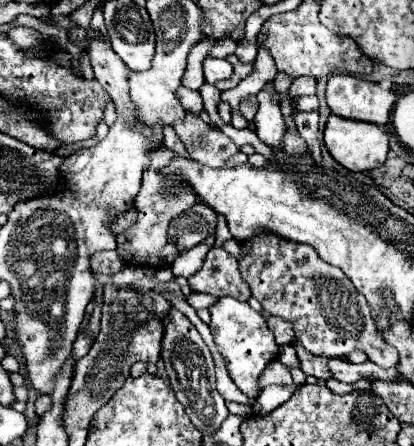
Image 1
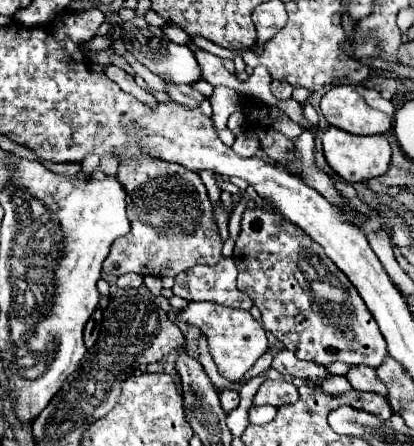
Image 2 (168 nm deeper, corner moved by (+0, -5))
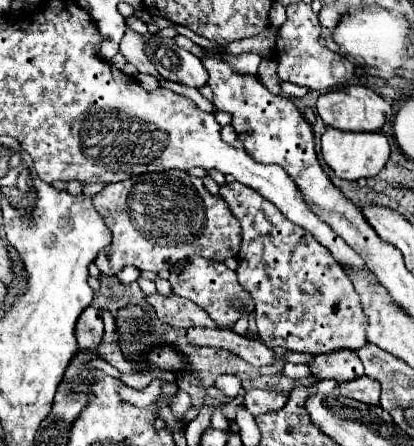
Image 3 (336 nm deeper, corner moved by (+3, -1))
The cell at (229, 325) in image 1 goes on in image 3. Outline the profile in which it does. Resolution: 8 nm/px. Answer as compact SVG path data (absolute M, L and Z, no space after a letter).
M151 293L145 295L147 303L155 309L157 317L171 325L173 329L189 329L189 327L217 327L209 315L205 315L199 305L193 305L193 301L185 301L183 297L177 297L171 293L169 297Z

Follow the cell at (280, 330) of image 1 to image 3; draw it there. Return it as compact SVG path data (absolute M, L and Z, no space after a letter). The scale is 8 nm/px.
M221 375L217 377L215 387L219 387L227 397L237 397L241 391L241 379L235 375Z

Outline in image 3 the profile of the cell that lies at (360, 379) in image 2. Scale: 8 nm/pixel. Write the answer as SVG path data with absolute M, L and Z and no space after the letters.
M349 349L337 353L321 353L313 357L309 363L309 371L317 379L337 379L351 381L363 375L363 365L357 353L349 353Z

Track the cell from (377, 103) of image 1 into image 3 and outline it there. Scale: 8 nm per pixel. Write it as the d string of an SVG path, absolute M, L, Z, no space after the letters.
M349 85L321 95L317 99L317 113L327 127L335 127L341 131L379 131L383 123L393 115L393 107L369 87Z

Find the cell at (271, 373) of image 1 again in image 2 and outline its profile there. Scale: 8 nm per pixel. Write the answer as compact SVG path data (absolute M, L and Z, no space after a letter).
M266 379L254 397L254 405L280 407L284 403L294 403L296 399L298 399L298 389L292 383L284 379Z

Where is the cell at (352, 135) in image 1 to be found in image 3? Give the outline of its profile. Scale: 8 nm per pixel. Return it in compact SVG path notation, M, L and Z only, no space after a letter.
M329 127L321 137L323 161L335 171L337 177L357 181L361 177L375 177L389 159L389 143L383 133L351 133Z

